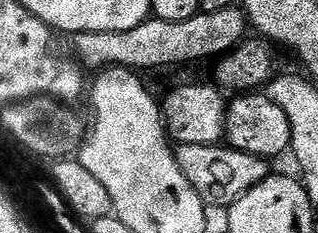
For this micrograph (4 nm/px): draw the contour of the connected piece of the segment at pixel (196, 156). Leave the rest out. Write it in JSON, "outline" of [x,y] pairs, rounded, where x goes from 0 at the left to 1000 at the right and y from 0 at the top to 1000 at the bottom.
{"outline":[[[704,618],[557,622],[550,652],[575,751],[588,751],[588,785],[613,803],[613,820],[648,884],[670,893],[673,880],[695,906],[717,901],[755,845],[777,837],[789,803],[827,785],[852,742],[849,695],[836,678],[717,635]]]}

